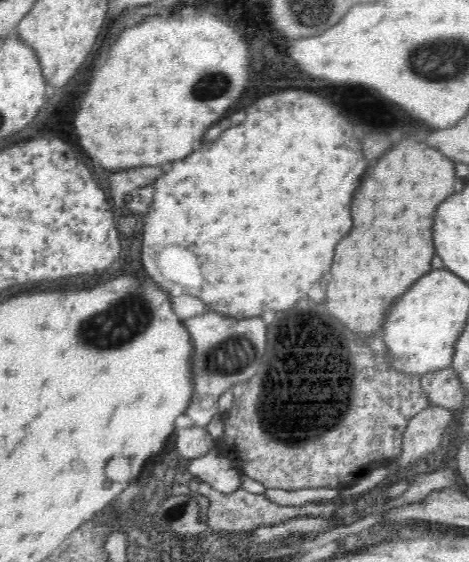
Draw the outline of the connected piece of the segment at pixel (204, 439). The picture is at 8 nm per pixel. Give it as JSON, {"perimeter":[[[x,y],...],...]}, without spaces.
{"perimeter":[[[194,426],[191,429],[177,430],[174,447],[179,457],[187,460],[203,456],[214,449],[215,439],[207,433],[205,427]]]}

